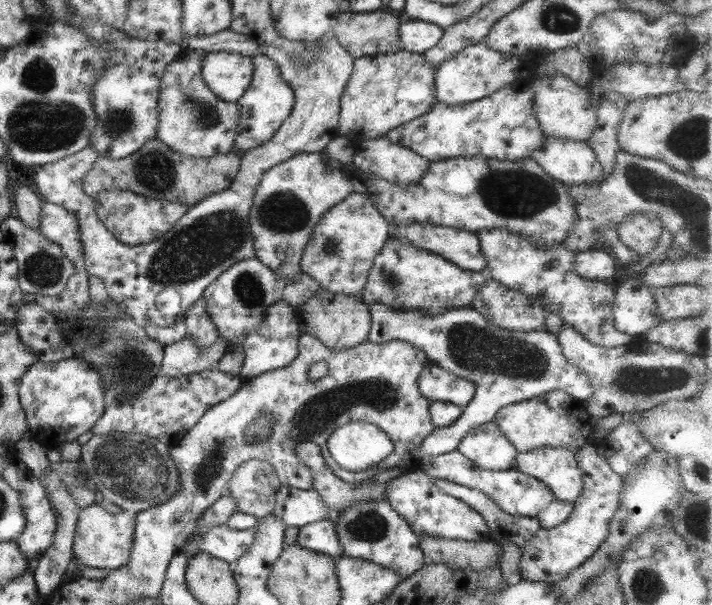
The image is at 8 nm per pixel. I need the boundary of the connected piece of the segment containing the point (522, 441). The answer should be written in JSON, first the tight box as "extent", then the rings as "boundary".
{"extent":[494,390,593,452],"boundary":[[[555,390],[543,395],[510,404],[501,408],[494,421],[517,452],[530,452],[537,448],[580,448],[588,443],[593,434],[592,424],[588,424],[590,414],[583,412],[583,402],[563,390]]]}

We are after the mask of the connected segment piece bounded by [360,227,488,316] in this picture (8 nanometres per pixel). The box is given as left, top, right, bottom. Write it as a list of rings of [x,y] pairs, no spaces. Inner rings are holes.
[[[390,228],[390,237],[370,269],[361,301],[367,305],[385,304],[398,312],[416,311],[430,316],[471,308],[474,297],[488,279],[486,272],[460,268],[437,254],[401,242],[393,236],[394,229]]]

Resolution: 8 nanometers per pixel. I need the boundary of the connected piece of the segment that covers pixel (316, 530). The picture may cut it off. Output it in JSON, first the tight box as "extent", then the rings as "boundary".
{"extent":[296,519,344,562],"boundary":[[[333,519],[319,520],[300,528],[300,533],[296,542],[302,548],[308,548],[308,551],[327,555],[335,562],[344,557],[342,545],[338,541],[336,529],[334,529]]]}

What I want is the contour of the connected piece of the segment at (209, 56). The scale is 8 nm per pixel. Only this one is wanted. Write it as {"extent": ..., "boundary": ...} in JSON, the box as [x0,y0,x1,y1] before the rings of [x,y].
{"extent":[202,52,254,102],"boundary":[[[208,52],[202,62],[202,79],[210,91],[226,102],[244,95],[254,76],[254,60],[228,52]]]}

